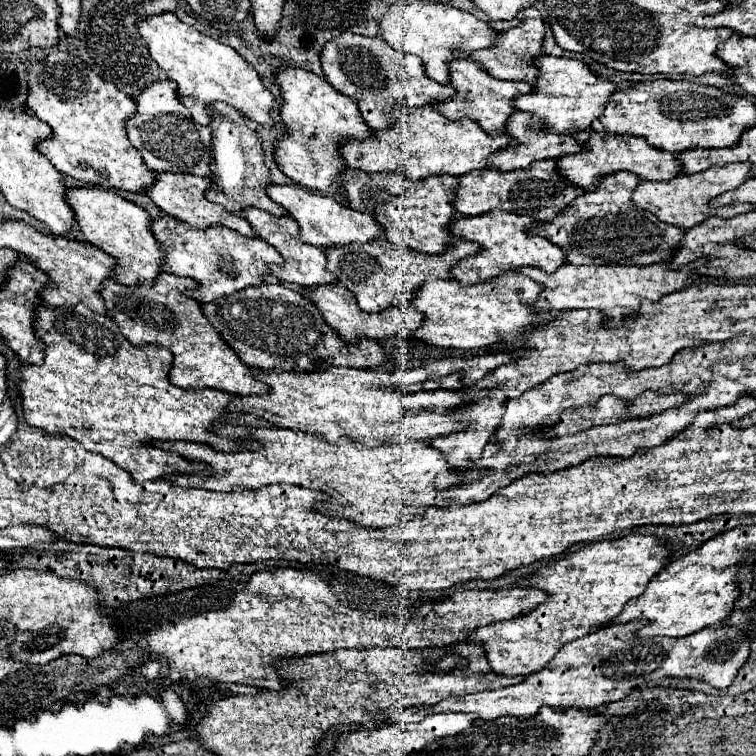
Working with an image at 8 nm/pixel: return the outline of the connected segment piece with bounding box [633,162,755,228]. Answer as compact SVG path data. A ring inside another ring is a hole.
M745 162L743 166L735 166L729 164L729 166L723 166L723 168L709 168L705 172L699 172L699 174L681 174L669 182L647 182L647 180L641 180L641 184L637 186L637 190L633 192L633 202L635 206L655 214L661 222L667 222L667 224L675 224L675 226L685 226L685 228L693 228L697 226L699 222L705 222L705 218L733 218L741 212L751 212L755 210L755 206L751 204L745 204L745 206L727 206L727 208L713 208L711 212L711 206L709 202L713 198L717 198L719 194L727 192L727 190L733 190L733 182L735 182L735 176L743 176L743 170L751 170L749 162Z

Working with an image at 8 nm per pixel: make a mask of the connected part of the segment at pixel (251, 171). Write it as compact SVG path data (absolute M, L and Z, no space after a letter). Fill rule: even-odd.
M213 102L211 108L211 114L213 114L213 122L211 122L211 128L213 128L213 188L207 192L207 200L223 206L225 210L233 212L233 214L241 214L241 210L245 210L247 206L253 206L253 208L261 208L273 216L289 216L287 210L283 210L277 202L273 202L267 194L265 194L265 188L273 184L271 180L271 174L265 166L265 150L261 148L261 140L257 138L257 132L253 130L253 126L245 120L245 116L235 110L233 106L225 104L225 102Z

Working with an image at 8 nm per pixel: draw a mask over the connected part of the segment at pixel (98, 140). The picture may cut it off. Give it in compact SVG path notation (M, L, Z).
M53 48L47 60L33 60L29 66L27 108L53 128L53 138L39 144L43 156L65 176L85 186L117 188L131 194L147 192L157 180L141 158L141 152L127 138L125 122L137 112L131 98L121 94L111 82L101 80L79 58Z

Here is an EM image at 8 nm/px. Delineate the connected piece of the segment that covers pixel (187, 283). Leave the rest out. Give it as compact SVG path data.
M163 274L161 278L157 278L157 286L151 286L149 290L129 290L127 286L121 286L119 282L105 282L101 286L103 292L103 300L107 306L107 314L113 318L113 322L119 326L121 334L133 342L135 346L165 346L171 354L173 354L173 368L169 372L169 380L179 386L179 388L213 388L213 390L221 390L221 392L229 392L229 394L245 394L245 396L261 396L267 394L271 388L263 382L259 382L253 374L251 368L237 356L237 352L219 336L219 332L215 330L215 326L207 320L207 316L201 310L201 304L197 304L193 298L189 298L185 294L187 288L199 288L195 280L189 278L181 278L181 276L173 276L173 274Z

